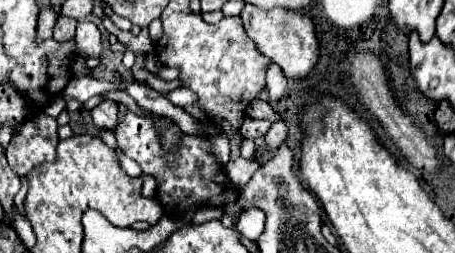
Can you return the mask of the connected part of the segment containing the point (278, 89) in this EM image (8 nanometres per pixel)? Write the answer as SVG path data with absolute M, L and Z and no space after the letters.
M273 63L266 73L266 88L269 92L269 102L276 101L284 96L288 79L285 78L281 68Z

